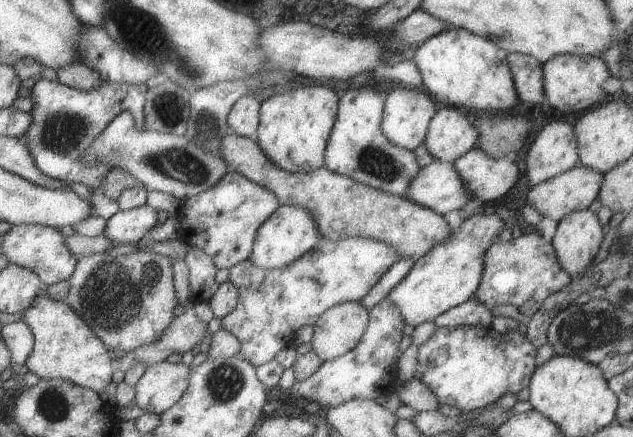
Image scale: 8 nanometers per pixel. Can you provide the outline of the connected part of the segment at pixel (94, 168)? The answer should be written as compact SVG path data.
M40 79L35 82L31 90L31 100L34 108L31 110L30 114L33 116L33 123L23 136L23 140L26 142L27 148L30 151L30 156L37 168L41 170L42 174L50 178L58 179L65 183L81 183L88 187L89 190L99 189L102 181L106 178L108 171L112 169L112 167L104 163L85 165L83 162L79 162L82 156L82 150L87 149L91 142L123 112L129 112L133 116L138 130L145 130L144 105L146 102L146 92L148 90L146 84L127 85L126 83L116 84L105 81L98 87L85 91L82 89L70 88L58 80L49 81Z

